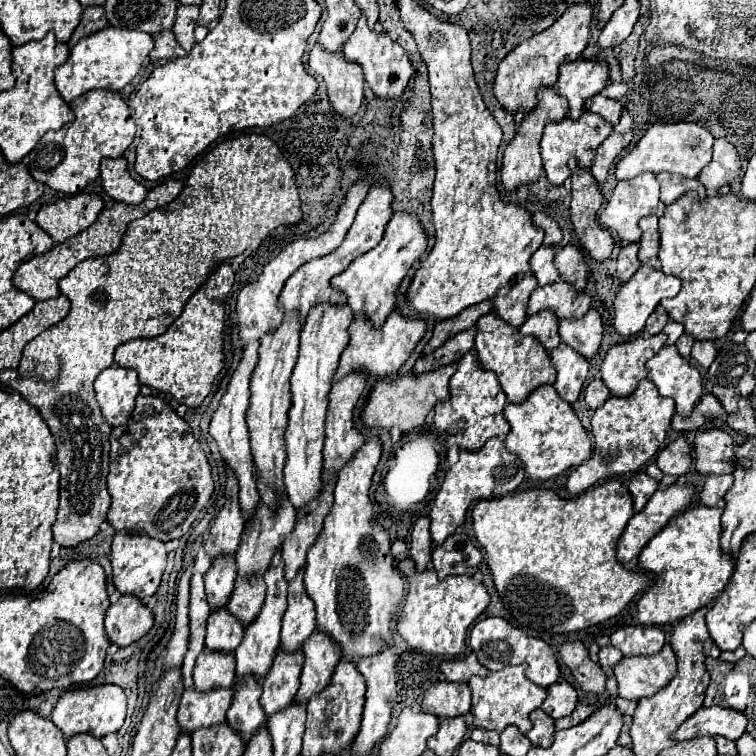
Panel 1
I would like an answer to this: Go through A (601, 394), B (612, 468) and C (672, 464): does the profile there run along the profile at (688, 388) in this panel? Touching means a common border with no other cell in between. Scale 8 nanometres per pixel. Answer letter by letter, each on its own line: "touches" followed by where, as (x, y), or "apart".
A: apart
B: touches (662, 395)
C: apart

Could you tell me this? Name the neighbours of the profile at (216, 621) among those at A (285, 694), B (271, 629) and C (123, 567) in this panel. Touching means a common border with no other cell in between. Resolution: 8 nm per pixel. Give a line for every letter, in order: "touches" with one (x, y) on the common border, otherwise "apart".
A: apart
B: touches (241, 640)
C: apart

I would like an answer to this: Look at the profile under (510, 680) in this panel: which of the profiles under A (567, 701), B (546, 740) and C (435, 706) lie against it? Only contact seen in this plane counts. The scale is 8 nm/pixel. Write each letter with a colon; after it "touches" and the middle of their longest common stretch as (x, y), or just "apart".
A: touches (545, 698)
B: touches (530, 719)
C: touches (471, 696)

